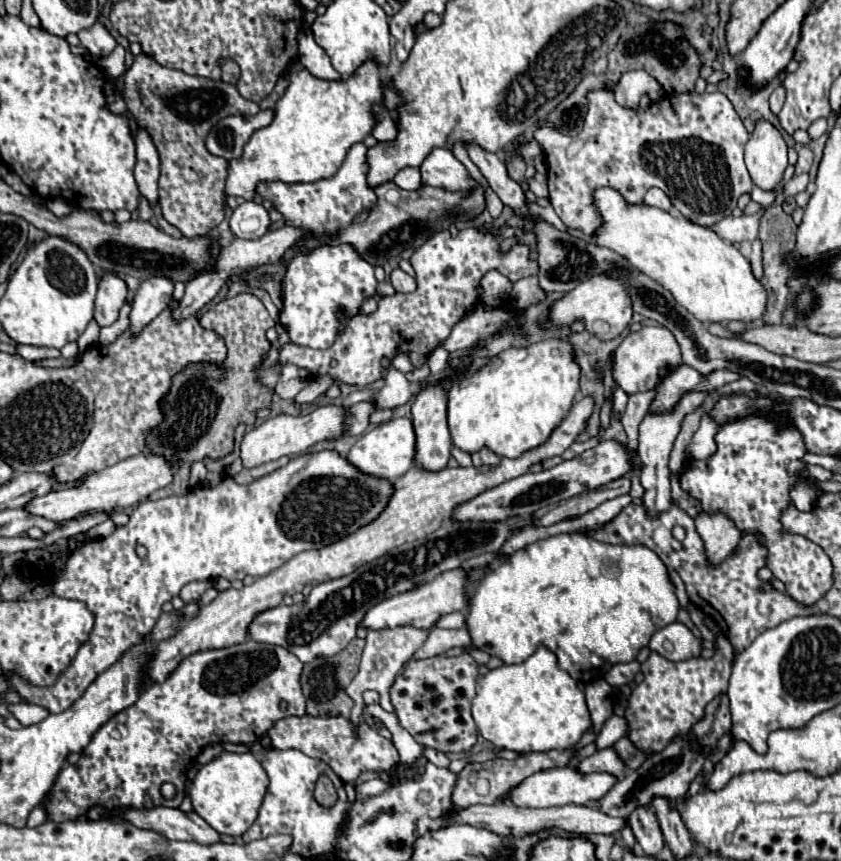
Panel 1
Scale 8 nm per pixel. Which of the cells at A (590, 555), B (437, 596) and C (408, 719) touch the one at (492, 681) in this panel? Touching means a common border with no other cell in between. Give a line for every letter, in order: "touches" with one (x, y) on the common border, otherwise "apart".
A: touches (557, 661)
B: apart
C: touches (471, 704)

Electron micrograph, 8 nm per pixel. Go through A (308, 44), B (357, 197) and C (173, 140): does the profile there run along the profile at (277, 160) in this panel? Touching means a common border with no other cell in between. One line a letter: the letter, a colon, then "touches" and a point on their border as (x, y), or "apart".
A: touches (317, 76)
B: touches (309, 182)
C: touches (225, 178)

